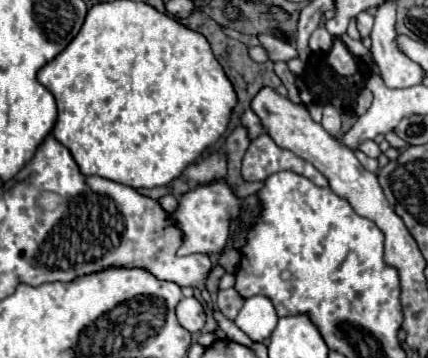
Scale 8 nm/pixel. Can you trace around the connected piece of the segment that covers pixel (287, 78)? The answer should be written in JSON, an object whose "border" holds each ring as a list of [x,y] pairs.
{"border":[[[279,61],[279,63],[275,63],[273,69],[275,69],[277,77],[281,79],[281,83],[287,87],[287,91],[289,91],[289,99],[291,99],[293,103],[299,103],[301,99],[299,99],[299,91],[297,91],[297,87],[295,87],[295,77],[293,77],[293,73],[289,71],[287,63]]]}

